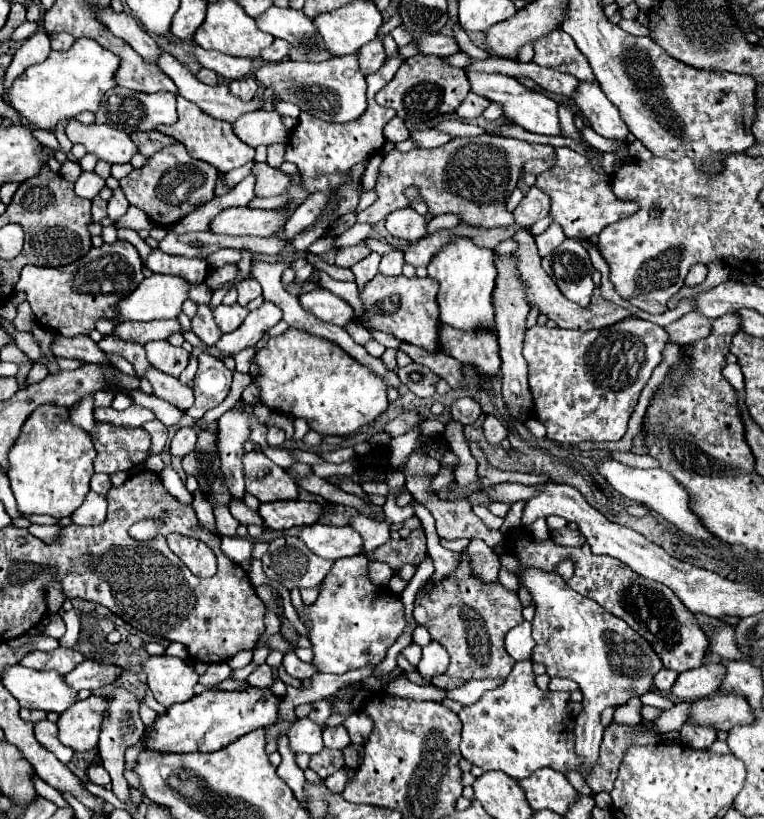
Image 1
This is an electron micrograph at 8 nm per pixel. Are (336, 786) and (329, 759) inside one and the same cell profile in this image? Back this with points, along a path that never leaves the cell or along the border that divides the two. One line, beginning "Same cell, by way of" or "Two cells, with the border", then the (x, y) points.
Two cells, with the border (324, 780), (326, 778), (329, 778), (332, 774), (334, 774), (334, 772), (337, 772), (338, 770), (341, 770), (343, 767), (345, 767)

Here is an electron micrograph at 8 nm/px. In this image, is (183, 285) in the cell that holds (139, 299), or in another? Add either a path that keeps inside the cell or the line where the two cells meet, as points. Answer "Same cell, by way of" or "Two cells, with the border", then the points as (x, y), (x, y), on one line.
Same cell, by way of (161, 291)

